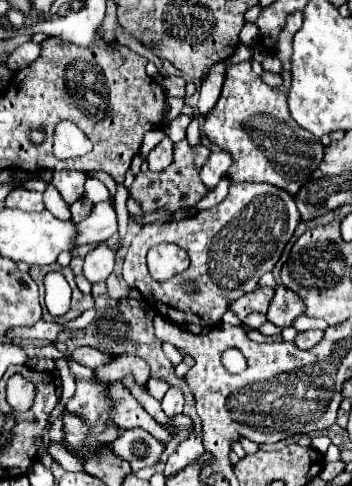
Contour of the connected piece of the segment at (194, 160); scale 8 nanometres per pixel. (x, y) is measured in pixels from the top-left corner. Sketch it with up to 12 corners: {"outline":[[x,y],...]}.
{"outline":[[175,143],[165,171],[137,173],[129,195],[143,215],[193,209],[209,193],[211,149]]}

